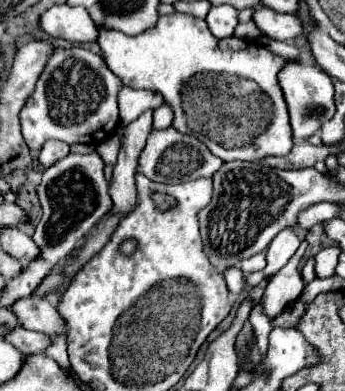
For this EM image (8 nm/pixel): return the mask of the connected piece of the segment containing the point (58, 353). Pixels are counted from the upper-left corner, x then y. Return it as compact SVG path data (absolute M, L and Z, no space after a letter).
M57 335L57 337L53 337L53 345L45 351L45 355L53 357L59 365L63 365L63 369L69 369L69 357L67 357L65 335Z

